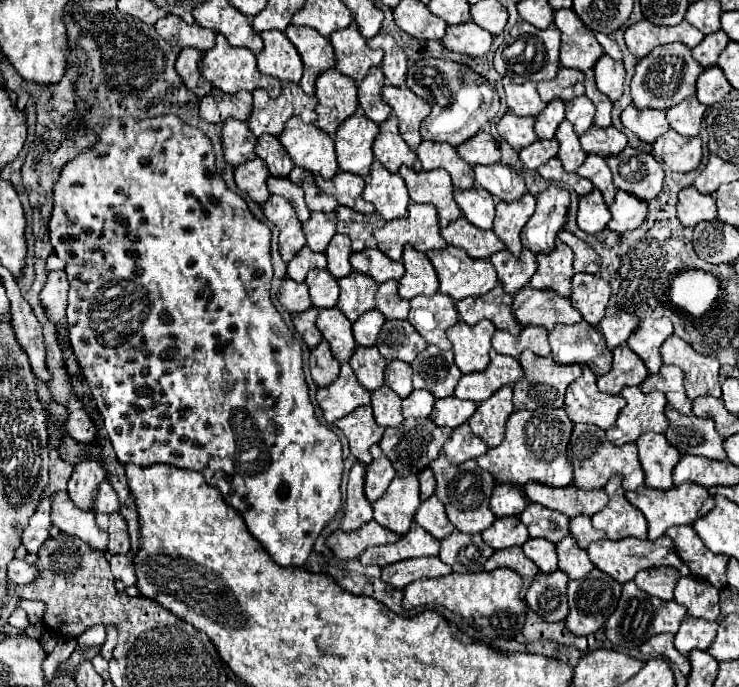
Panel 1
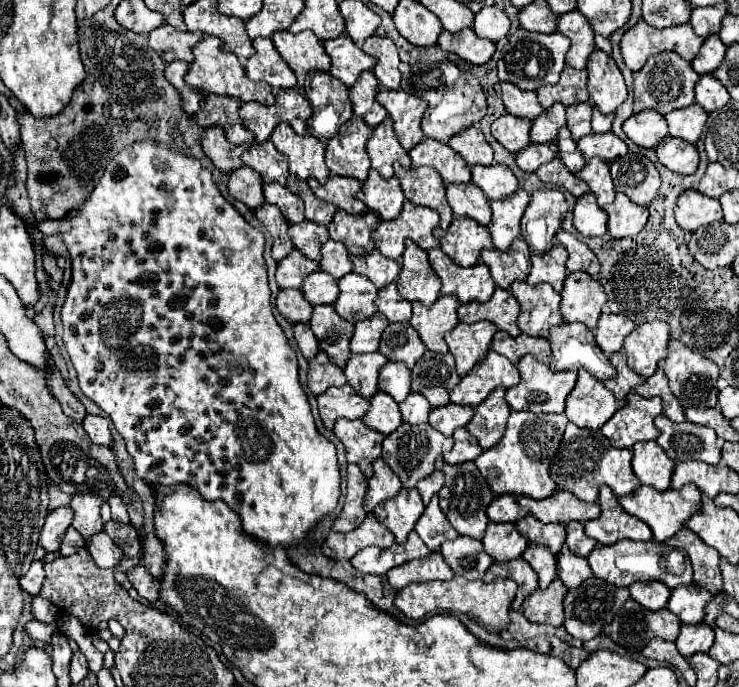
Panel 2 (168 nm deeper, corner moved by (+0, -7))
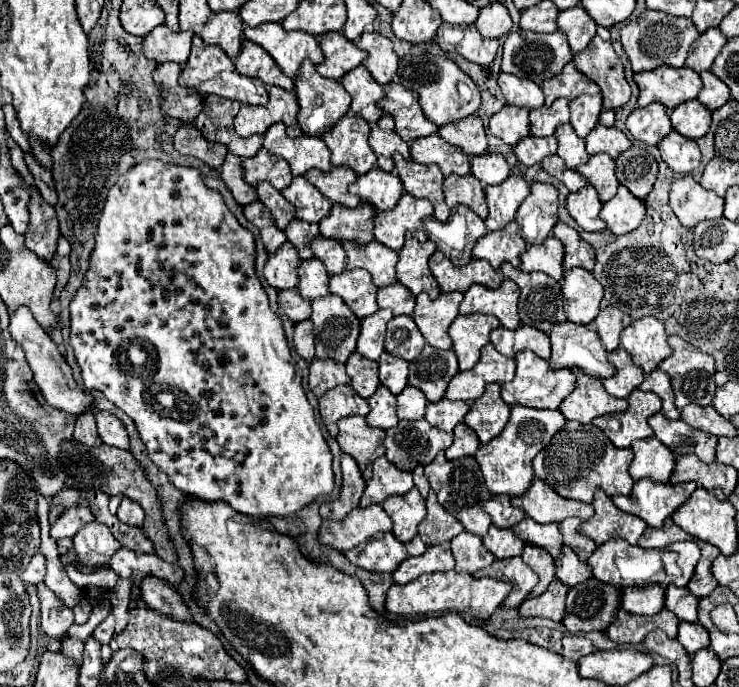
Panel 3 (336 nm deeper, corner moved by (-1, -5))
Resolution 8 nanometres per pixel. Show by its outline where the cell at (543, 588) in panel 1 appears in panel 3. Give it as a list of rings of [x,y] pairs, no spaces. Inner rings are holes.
[[[553,581],[547,591],[539,597],[525,599],[519,605],[519,615],[521,617],[545,617],[551,621],[561,621],[565,615],[565,595],[567,595],[567,585]]]

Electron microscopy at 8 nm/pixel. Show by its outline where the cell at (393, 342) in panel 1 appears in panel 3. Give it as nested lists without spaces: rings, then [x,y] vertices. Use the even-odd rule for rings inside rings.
[[[411,315],[393,317],[387,325],[387,337],[385,337],[385,351],[403,357],[405,361],[415,359],[425,345],[425,339],[421,331],[417,329]]]

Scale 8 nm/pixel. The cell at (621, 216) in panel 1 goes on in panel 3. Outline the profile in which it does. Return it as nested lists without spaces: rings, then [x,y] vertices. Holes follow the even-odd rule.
[[[619,185],[617,195],[603,203],[601,219],[607,223],[607,229],[615,235],[631,233],[645,219],[645,203],[637,199],[627,187]]]

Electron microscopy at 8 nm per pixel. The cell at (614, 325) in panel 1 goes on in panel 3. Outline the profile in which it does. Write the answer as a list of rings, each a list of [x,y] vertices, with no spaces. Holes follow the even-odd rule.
[[[603,307],[593,321],[593,325],[595,325],[595,329],[597,329],[597,333],[599,333],[607,351],[617,349],[619,335],[629,323],[631,323],[629,315],[625,315],[623,311],[619,311],[615,307]]]

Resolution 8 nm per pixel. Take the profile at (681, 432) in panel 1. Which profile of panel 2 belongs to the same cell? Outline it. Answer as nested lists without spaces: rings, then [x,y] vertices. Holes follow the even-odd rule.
[[[666,415],[656,417],[656,427],[660,429],[656,443],[676,463],[698,459],[714,465],[720,461],[720,443],[714,429],[690,421],[674,423]]]

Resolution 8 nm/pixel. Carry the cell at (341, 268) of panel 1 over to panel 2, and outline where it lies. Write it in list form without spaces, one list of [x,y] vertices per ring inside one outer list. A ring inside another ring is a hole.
[[[326,241],[322,245],[322,259],[320,259],[320,269],[330,273],[334,279],[344,277],[346,273],[352,271],[352,261],[346,251],[346,247],[338,241]]]

